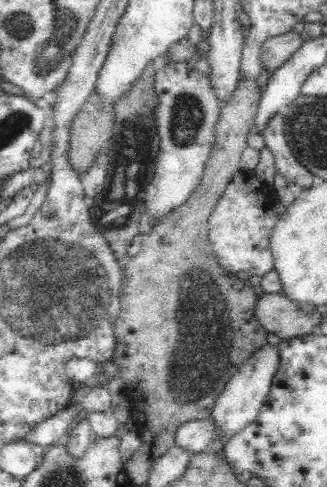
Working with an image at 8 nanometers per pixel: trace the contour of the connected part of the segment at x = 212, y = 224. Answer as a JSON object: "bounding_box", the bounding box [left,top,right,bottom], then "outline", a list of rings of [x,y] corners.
{"bounding_box":[208,170,280,275],"outline":[[[254,170],[250,172],[237,171],[225,187],[223,195],[208,217],[208,241],[211,242],[212,251],[216,261],[223,269],[229,270],[233,275],[237,271],[247,271],[250,275],[265,275],[266,271],[273,270],[273,256],[269,247],[269,238],[280,214],[272,208],[276,197],[269,190],[269,185],[261,181]]]}

